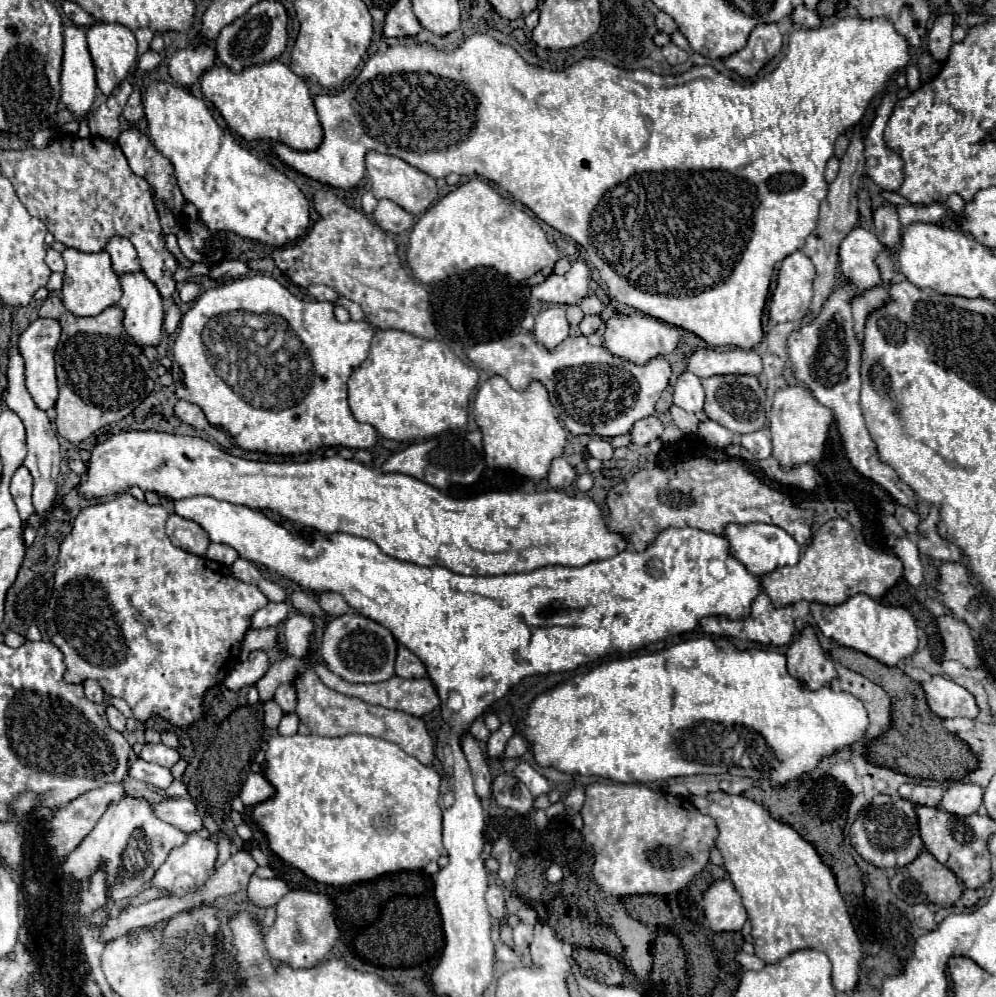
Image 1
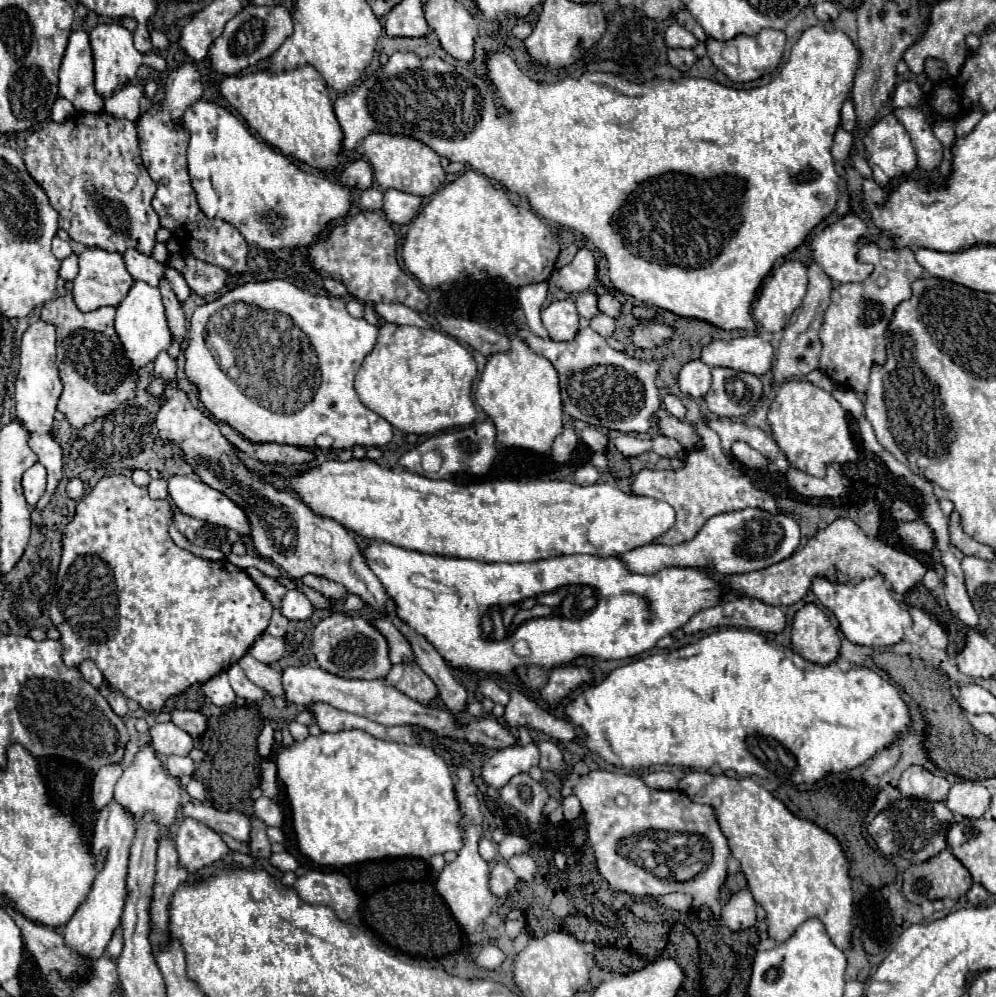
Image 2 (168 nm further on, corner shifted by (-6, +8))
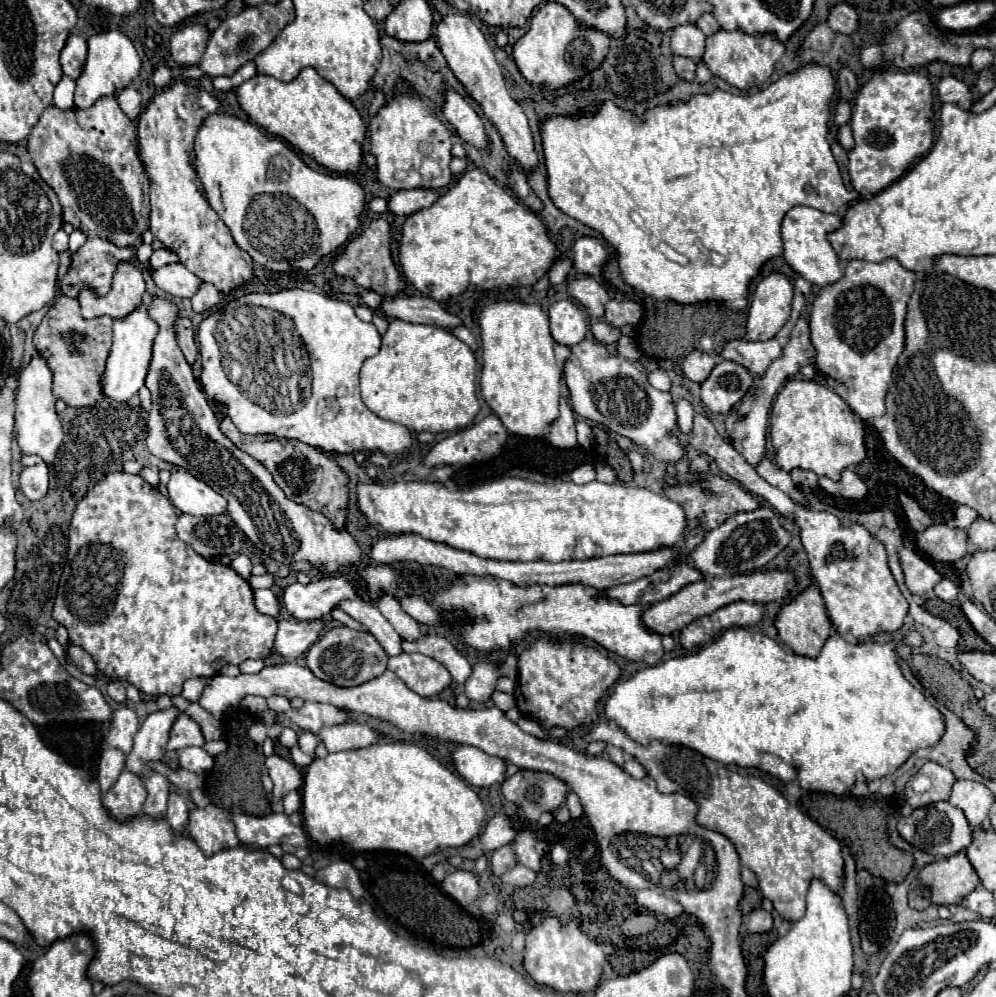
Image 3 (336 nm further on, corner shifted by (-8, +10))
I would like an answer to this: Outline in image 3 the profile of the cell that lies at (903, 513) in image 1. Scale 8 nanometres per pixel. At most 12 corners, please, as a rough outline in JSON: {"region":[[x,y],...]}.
{"region":[[900,497],[912,531],[922,533],[932,525],[918,501]]}

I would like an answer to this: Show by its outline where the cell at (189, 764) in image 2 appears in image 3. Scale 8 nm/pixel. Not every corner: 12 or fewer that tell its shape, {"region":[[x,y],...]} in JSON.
{"region":[[202,747],[178,751],[182,769],[206,773],[214,757]]}

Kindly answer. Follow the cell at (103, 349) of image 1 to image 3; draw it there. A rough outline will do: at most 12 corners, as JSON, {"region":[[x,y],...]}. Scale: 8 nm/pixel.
{"region":[[60,295],[34,333],[54,397],[100,401],[112,319]]}

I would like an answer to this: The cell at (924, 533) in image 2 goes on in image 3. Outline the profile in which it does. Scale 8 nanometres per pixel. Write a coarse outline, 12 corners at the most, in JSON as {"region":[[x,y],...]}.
{"region":[[932,525],[916,539],[936,561],[968,555],[968,533]]}

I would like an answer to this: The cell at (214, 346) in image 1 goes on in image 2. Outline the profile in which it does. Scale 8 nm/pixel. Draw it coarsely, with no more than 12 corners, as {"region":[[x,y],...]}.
{"region":[[282,279],[196,307],[186,377],[248,441],[384,447],[378,327]]}

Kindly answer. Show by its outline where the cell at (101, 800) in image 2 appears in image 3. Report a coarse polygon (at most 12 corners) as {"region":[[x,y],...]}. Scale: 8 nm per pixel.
{"region":[[104,749],[97,764],[97,781],[106,793],[126,755],[120,749]]}

